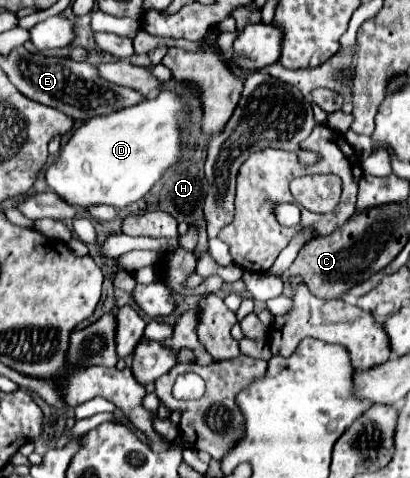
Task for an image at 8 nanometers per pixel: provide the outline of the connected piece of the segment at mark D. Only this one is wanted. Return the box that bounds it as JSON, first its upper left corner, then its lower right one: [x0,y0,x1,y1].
[46,89,182,211]

